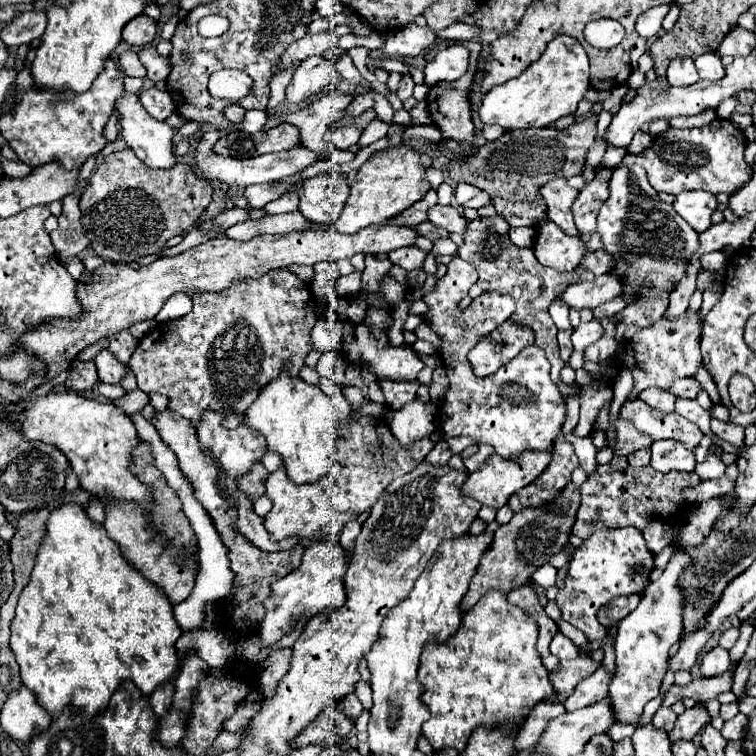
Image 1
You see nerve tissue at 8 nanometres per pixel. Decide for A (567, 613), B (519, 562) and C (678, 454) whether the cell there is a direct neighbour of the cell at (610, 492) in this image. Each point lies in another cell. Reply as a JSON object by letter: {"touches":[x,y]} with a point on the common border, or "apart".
{"A":{"touches":[614,528]},"B":{"touches":[577,510]},"C":{"touches":[669,470]}}

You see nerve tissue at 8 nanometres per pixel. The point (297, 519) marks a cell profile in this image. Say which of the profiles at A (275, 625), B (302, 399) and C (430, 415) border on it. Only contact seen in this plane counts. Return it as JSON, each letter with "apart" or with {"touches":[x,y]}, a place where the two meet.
{"A":{"touches":[325,539]},"B":{"touches":[326,475]},"C":{"touches":[397,440]}}

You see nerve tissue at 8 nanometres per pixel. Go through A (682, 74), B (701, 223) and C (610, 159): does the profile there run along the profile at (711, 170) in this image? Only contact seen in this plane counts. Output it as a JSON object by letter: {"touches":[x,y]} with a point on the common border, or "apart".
{"A":"apart","B":{"touches":[697,189]},"C":{"touches":[622,159]}}

